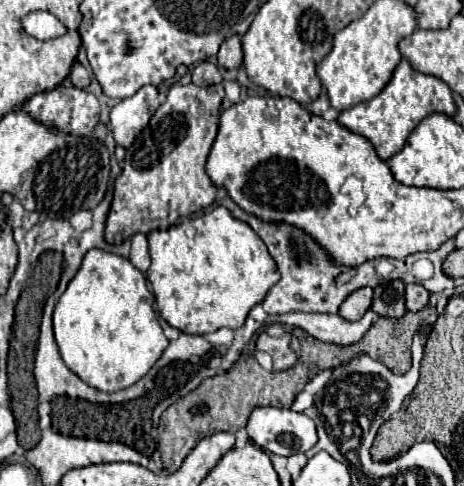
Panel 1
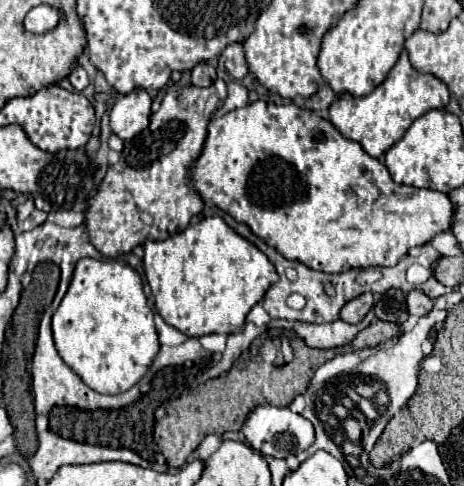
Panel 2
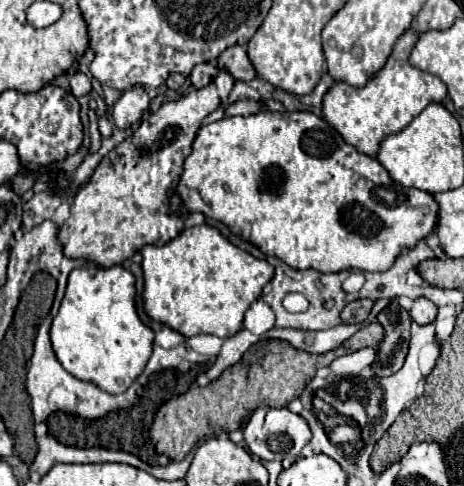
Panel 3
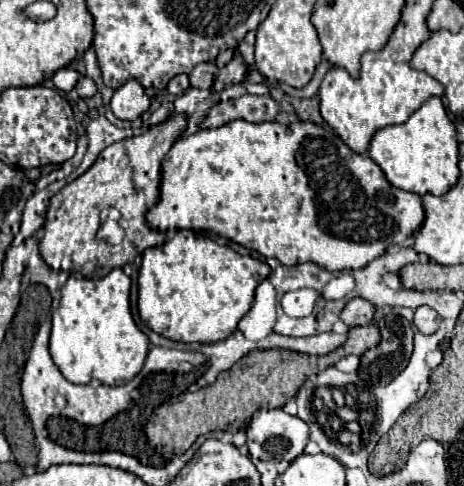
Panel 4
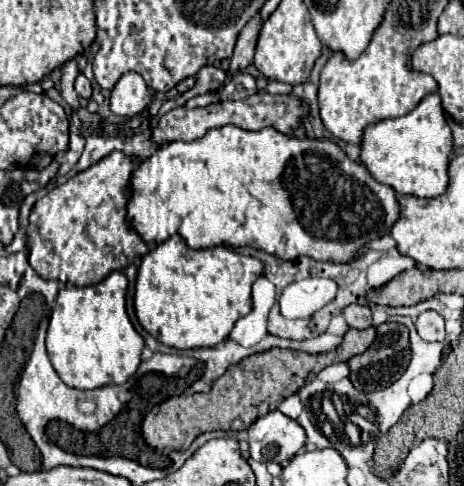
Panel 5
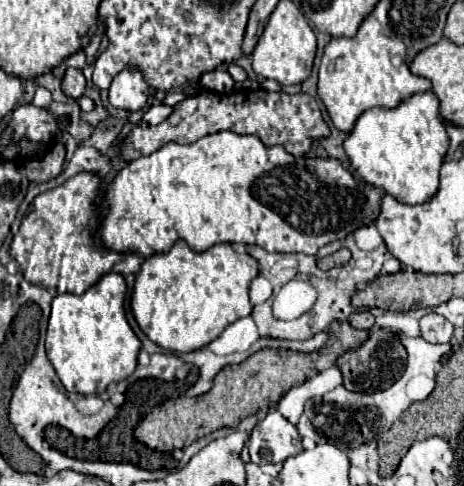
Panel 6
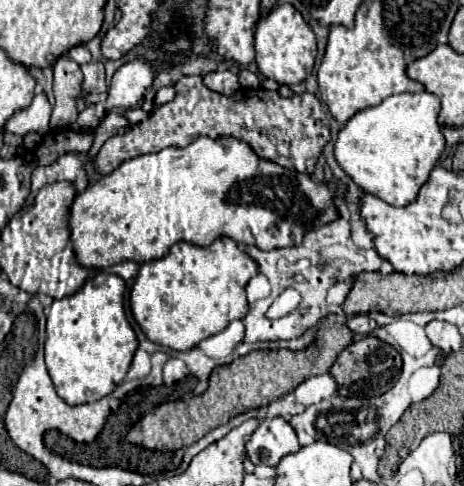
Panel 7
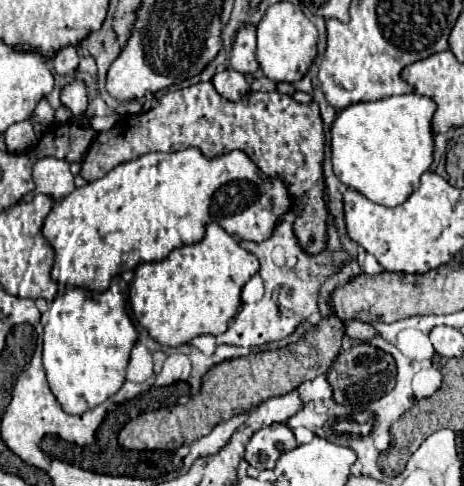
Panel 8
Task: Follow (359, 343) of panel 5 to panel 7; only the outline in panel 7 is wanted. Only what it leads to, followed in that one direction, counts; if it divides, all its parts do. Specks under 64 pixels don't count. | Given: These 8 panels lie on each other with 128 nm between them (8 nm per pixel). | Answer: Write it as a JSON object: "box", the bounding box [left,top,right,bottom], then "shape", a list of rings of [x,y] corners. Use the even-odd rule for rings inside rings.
{"box":[128,314,354,450],"shape":[[[328,314],[318,324],[318,336],[316,336],[316,342],[328,342],[328,344],[312,344],[306,350],[298,350],[298,352],[292,352],[288,348],[280,348],[280,366],[276,364],[278,362],[276,350],[256,350],[256,352],[250,352],[242,358],[236,358],[232,364],[224,364],[220,368],[214,368],[214,372],[210,376],[210,386],[204,394],[192,398],[186,404],[186,408],[170,408],[168,402],[156,406],[152,412],[148,412],[140,422],[136,422],[130,428],[128,442],[144,446],[144,448],[152,448],[152,450],[186,448],[186,446],[194,444],[196,440],[200,440],[206,432],[214,430],[216,426],[226,424],[230,418],[234,418],[242,412],[248,412],[252,408],[266,406],[280,396],[286,396],[302,380],[306,380],[310,374],[312,376],[324,374],[326,368],[330,370],[336,356],[346,346],[352,344],[352,340],[354,340],[354,334],[346,326],[346,316],[344,314]],[[324,352],[328,352],[326,358],[322,358]],[[294,374],[296,374],[296,382],[294,382]]]}

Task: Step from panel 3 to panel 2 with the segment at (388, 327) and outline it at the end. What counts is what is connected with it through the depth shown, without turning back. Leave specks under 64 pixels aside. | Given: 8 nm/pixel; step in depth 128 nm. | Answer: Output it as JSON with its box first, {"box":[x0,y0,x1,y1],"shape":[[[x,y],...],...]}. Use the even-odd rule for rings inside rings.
{"box":[374,290,408,324],"shape":[[[388,290],[386,294],[382,294],[374,306],[374,314],[380,320],[388,320],[388,322],[396,322],[396,324],[404,324],[408,320],[408,312],[406,312],[406,294],[402,290]]]}

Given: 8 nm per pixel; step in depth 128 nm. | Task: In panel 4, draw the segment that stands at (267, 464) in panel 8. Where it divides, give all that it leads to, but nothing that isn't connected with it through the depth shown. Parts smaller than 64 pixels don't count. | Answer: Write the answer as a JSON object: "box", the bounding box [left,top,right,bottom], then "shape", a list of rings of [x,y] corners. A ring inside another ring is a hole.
{"box":[246,408,308,462],"shape":[[[282,408],[276,410],[258,410],[254,412],[248,428],[246,428],[246,436],[248,436],[248,448],[250,448],[250,456],[258,458],[258,460],[288,460],[292,462],[294,458],[298,458],[304,452],[304,446],[308,442],[308,424],[304,424],[304,420],[300,420],[298,416],[290,416],[286,414]]]}

